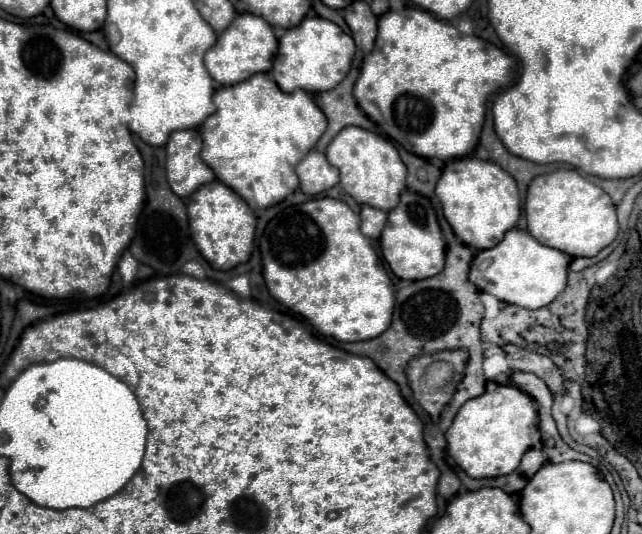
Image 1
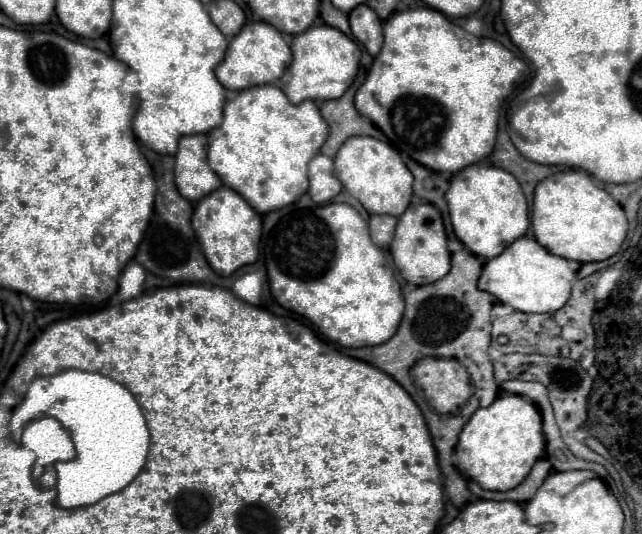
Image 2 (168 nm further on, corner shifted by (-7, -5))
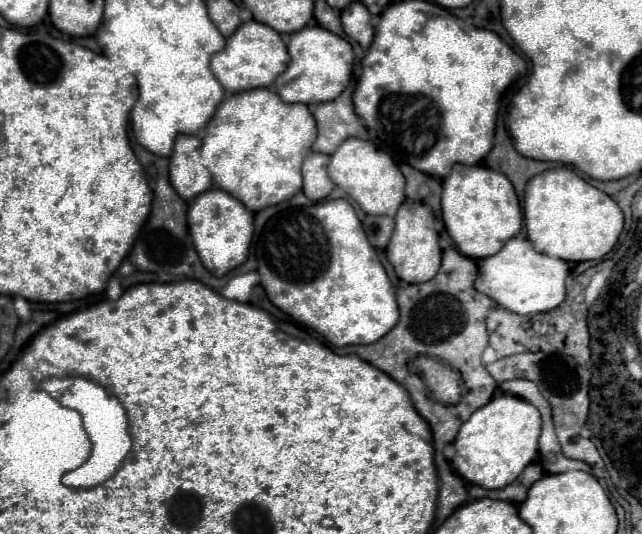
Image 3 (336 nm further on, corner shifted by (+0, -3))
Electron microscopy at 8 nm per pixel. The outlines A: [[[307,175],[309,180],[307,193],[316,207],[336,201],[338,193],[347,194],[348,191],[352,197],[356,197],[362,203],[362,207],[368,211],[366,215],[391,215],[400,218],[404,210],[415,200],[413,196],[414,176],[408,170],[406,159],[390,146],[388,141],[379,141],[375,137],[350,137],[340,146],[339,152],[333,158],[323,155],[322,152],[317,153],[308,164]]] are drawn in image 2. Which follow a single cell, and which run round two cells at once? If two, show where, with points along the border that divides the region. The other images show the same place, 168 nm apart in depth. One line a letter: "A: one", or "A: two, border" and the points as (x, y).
A: two, border (333, 158), (333, 172), (342, 185), (344, 192)

